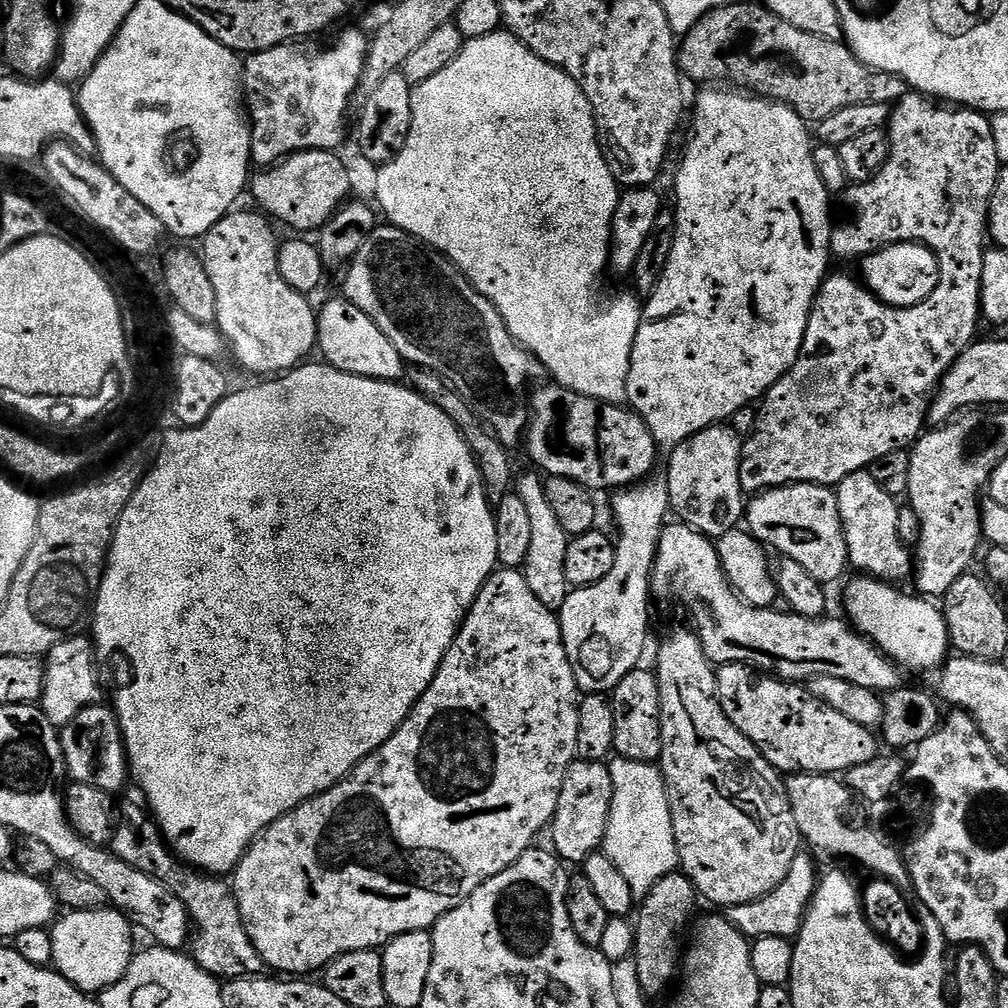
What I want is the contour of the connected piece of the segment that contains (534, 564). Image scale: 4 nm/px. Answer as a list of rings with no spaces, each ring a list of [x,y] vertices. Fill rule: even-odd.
[[[524,476],[515,481],[515,495],[522,498],[526,510],[530,514],[531,541],[530,554],[526,554],[526,562],[522,569],[526,578],[526,586],[534,590],[534,598],[542,602],[542,606],[553,610],[559,610],[566,602],[570,585],[566,578],[566,550],[568,549],[569,536],[566,530],[562,530],[561,523],[554,515],[549,500],[546,499],[544,480],[536,476]]]

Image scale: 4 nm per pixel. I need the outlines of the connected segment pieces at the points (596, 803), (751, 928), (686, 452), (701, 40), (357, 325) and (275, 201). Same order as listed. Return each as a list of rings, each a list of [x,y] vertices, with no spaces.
[[[575,759],[562,778],[562,794],[558,794],[558,806],[552,815],[550,833],[552,832],[551,851],[560,857],[565,865],[583,865],[590,854],[601,851],[604,835],[610,818],[610,806],[614,798],[614,778],[608,764]]]
[[[801,850],[794,858],[786,878],[773,892],[758,898],[749,904],[733,904],[727,909],[728,921],[749,941],[755,942],[762,938],[786,938],[792,940],[800,935],[800,925],[804,923],[804,914],[812,903],[812,895],[816,892],[818,871],[812,865],[813,857]]]
[[[727,423],[715,424],[671,449],[666,499],[683,523],[709,538],[719,538],[746,516],[746,494],[740,481],[744,440]]]
[[[738,2],[734,6],[713,8],[712,12],[702,17],[692,29],[683,33],[678,44],[678,59],[680,71],[689,81],[692,79],[704,84],[700,86],[716,86],[727,82],[740,90],[754,90],[757,96],[789,104],[806,122],[825,120],[837,110],[846,110],[846,106],[891,106],[910,91],[908,83],[898,74],[878,72],[869,64],[863,64],[844,40],[806,34],[798,30],[798,26],[790,26],[790,22],[778,18],[778,14],[774,14],[760,2]]]
[[[337,298],[323,309],[316,317],[316,342],[318,352],[332,368],[349,372],[355,376],[365,376],[371,380],[390,380],[400,382],[406,376],[406,362],[398,354],[394,342],[378,330],[378,326],[358,306]]]
[[[335,151],[299,152],[293,156],[287,156],[286,159],[281,160],[273,167],[257,171],[250,180],[250,196],[252,192],[253,198],[256,199],[257,205],[255,204],[255,207],[269,217],[275,218],[277,216],[282,223],[297,228],[300,231],[297,233],[300,234],[312,234],[323,228],[328,218],[335,212],[339,212],[341,204],[353,195],[352,176],[348,173],[347,166],[336,155]]]

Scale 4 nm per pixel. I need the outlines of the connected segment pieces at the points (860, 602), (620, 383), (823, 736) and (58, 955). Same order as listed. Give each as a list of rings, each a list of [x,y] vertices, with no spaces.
[[[867,574],[857,575],[857,580],[852,580],[848,584],[848,597],[844,604],[848,607],[846,619],[860,635],[866,637],[871,643],[876,645],[888,659],[893,660],[901,669],[909,668],[912,672],[928,672],[939,669],[941,665],[949,659],[950,641],[948,638],[948,623],[944,621],[943,611],[936,608],[931,599],[921,598],[919,595],[911,594],[907,596],[904,592],[899,592],[899,587],[891,583],[878,580],[874,576]]]
[[[501,30],[501,31],[499,31],[499,32],[495,32],[495,33],[494,33],[494,34],[490,34],[490,35],[489,35],[489,36],[487,36],[487,37],[486,37],[486,38],[478,38],[478,39],[477,39],[477,40],[470,40],[470,41],[467,41],[467,43],[465,43],[465,45],[464,45],[464,47],[463,47],[463,48],[462,48],[462,50],[461,50],[461,52],[460,52],[460,53],[458,53],[458,55],[457,55],[457,57],[456,57],[456,58],[454,58],[454,60],[453,60],[453,61],[452,61],[452,62],[450,62],[450,64],[449,64],[449,65],[448,65],[448,66],[446,66],[446,68],[445,68],[445,69],[444,69],[444,70],[439,70],[439,71],[438,71],[438,74],[434,74],[434,76],[433,76],[433,77],[432,77],[432,78],[427,78],[427,79],[426,79],[426,81],[423,81],[423,82],[421,82],[421,84],[418,84],[418,85],[415,85],[415,87],[413,87],[413,90],[412,90],[412,125],[411,125],[411,126],[410,126],[410,134],[409,134],[409,135],[408,135],[408,137],[407,137],[407,138],[406,138],[406,146],[402,146],[402,150],[401,150],[401,151],[400,151],[400,153],[399,153],[399,154],[398,154],[398,155],[397,155],[397,156],[396,156],[396,158],[395,158],[395,160],[393,160],[393,161],[392,161],[392,163],[390,163],[390,164],[386,164],[386,165],[383,165],[383,167],[381,167],[381,168],[380,168],[380,169],[379,169],[379,171],[377,171],[377,172],[380,172],[380,173],[378,173],[378,174],[377,174],[377,176],[376,176],[376,200],[377,200],[377,201],[376,201],[376,200],[375,200],[375,203],[376,203],[376,204],[377,204],[377,205],[378,205],[378,208],[379,208],[379,204],[378,204],[378,203],[380,203],[380,208],[381,208],[381,209],[380,209],[380,208],[379,208],[379,211],[380,211],[380,212],[381,212],[381,213],[382,213],[382,216],[383,216],[383,212],[382,212],[382,211],[384,211],[384,216],[385,216],[385,218],[386,218],[386,219],[388,219],[388,220],[385,220],[385,221],[387,221],[387,223],[388,223],[388,224],[389,224],[389,225],[391,225],[391,227],[393,227],[393,228],[401,228],[401,229],[402,229],[402,230],[406,230],[406,231],[407,231],[407,232],[408,232],[408,233],[409,233],[409,234],[410,234],[410,235],[412,235],[412,236],[414,236],[414,237],[416,237],[416,239],[417,239],[417,240],[419,240],[419,241],[420,241],[420,243],[421,243],[421,244],[428,244],[428,245],[429,245],[429,246],[430,246],[430,247],[432,247],[432,248],[437,248],[437,249],[438,249],[438,250],[439,250],[439,251],[440,251],[440,253],[442,253],[442,255],[443,255],[443,256],[444,256],[444,257],[446,257],[446,258],[447,258],[447,259],[448,259],[448,260],[449,260],[449,261],[450,261],[450,262],[451,262],[451,263],[453,263],[453,264],[456,264],[456,265],[457,265],[457,266],[458,266],[458,270],[459,270],[459,271],[460,271],[460,272],[461,272],[461,273],[462,273],[462,274],[463,274],[463,276],[464,276],[464,277],[466,277],[466,278],[467,278],[467,279],[468,279],[468,281],[469,281],[469,282],[470,282],[470,283],[471,283],[471,284],[472,284],[472,285],[473,285],[473,286],[474,286],[474,287],[476,287],[476,289],[477,289],[477,290],[479,290],[479,292],[480,292],[480,295],[482,295],[482,296],[485,296],[485,298],[487,298],[487,299],[488,299],[488,300],[489,300],[489,301],[490,301],[490,302],[491,302],[491,303],[492,303],[492,305],[494,305],[494,307],[495,307],[495,308],[496,308],[496,309],[497,309],[497,310],[498,310],[498,311],[499,311],[499,312],[500,312],[500,313],[501,313],[501,314],[502,314],[502,318],[503,318],[503,319],[504,319],[504,321],[505,321],[505,322],[506,322],[506,326],[507,326],[507,327],[508,327],[508,329],[509,329],[509,330],[510,330],[510,334],[511,334],[511,335],[512,335],[512,336],[513,336],[513,337],[514,337],[514,338],[515,338],[515,339],[516,339],[516,340],[517,340],[517,341],[518,341],[518,342],[519,342],[519,343],[520,343],[520,344],[521,344],[521,345],[522,345],[522,346],[523,346],[523,347],[524,347],[524,348],[525,348],[525,349],[526,349],[526,351],[528,351],[528,352],[531,352],[531,353],[532,353],[532,355],[533,355],[533,356],[535,356],[535,357],[536,357],[536,359],[537,359],[537,360],[539,360],[539,361],[540,361],[540,364],[541,364],[541,367],[542,367],[542,368],[543,368],[543,371],[544,371],[544,372],[545,372],[545,373],[547,373],[547,375],[548,375],[548,372],[549,372],[549,374],[550,374],[550,375],[552,375],[552,376],[549,376],[549,377],[551,377],[551,379],[552,379],[552,380],[553,380],[553,381],[555,381],[555,383],[557,383],[557,384],[560,384],[560,385],[562,385],[562,386],[563,386],[563,388],[569,388],[569,389],[570,389],[570,390],[574,390],[574,391],[575,391],[575,392],[577,392],[577,393],[578,393],[578,394],[586,394],[586,395],[587,395],[587,396],[589,396],[589,397],[590,397],[590,398],[594,398],[594,399],[595,399],[595,400],[598,400],[598,401],[601,401],[601,402],[603,402],[603,403],[605,403],[605,404],[620,404],[620,403],[621,403],[621,402],[624,402],[624,401],[627,401],[627,399],[628,399],[628,392],[627,392],[627,390],[626,390],[626,382],[627,382],[627,381],[628,381],[628,371],[629,371],[629,370],[630,370],[630,362],[631,362],[631,361],[632,361],[632,347],[633,347],[633,346],[634,346],[634,338],[635,338],[635,337],[636,337],[636,335],[637,335],[637,334],[638,334],[638,326],[639,326],[639,325],[640,325],[640,322],[641,322],[641,319],[642,319],[642,304],[641,304],[641,301],[639,301],[639,302],[638,302],[638,301],[636,301],[636,300],[635,300],[635,298],[636,298],[636,299],[637,299],[637,297],[636,297],[636,296],[635,296],[635,295],[633,295],[633,293],[632,293],[632,292],[631,292],[631,291],[629,291],[629,292],[630,292],[630,293],[628,293],[628,292],[620,292],[620,293],[618,293],[618,294],[617,294],[617,296],[604,296],[604,297],[602,297],[602,298],[601,298],[601,300],[600,300],[600,292],[599,292],[599,290],[598,290],[598,289],[596,289],[596,283],[598,283],[598,282],[599,282],[599,280],[600,280],[600,275],[602,275],[602,274],[603,274],[603,272],[604,272],[604,268],[605,268],[605,272],[606,272],[606,269],[607,269],[607,268],[608,268],[608,267],[609,267],[609,264],[610,264],[610,249],[611,249],[611,247],[612,247],[612,219],[613,219],[613,218],[614,218],[614,210],[615,210],[615,209],[616,209],[616,207],[617,207],[617,206],[618,206],[618,202],[619,202],[619,201],[620,201],[620,194],[621,194],[621,191],[622,191],[622,189],[621,189],[621,187],[620,187],[620,185],[619,185],[619,184],[617,184],[617,183],[616,183],[616,179],[615,179],[615,178],[614,178],[614,174],[613,174],[613,173],[612,173],[612,166],[611,166],[611,163],[610,163],[610,160],[609,160],[609,157],[608,157],[608,156],[607,156],[607,155],[606,155],[606,152],[605,152],[605,149],[604,149],[604,148],[603,148],[603,147],[602,147],[602,141],[601,141],[601,139],[600,139],[600,137],[599,137],[599,135],[598,135],[598,133],[597,133],[597,130],[596,130],[596,116],[595,116],[595,115],[594,115],[594,113],[593,113],[593,112],[592,112],[592,107],[591,107],[591,106],[590,106],[590,102],[589,102],[589,101],[588,101],[588,99],[587,99],[587,98],[586,98],[586,94],[582,94],[582,90],[581,90],[581,89],[580,89],[580,87],[579,87],[579,86],[578,86],[578,82],[574,82],[574,78],[570,78],[570,77],[569,77],[569,76],[567,76],[567,75],[566,75],[566,74],[565,74],[565,72],[564,72],[564,69],[562,69],[562,68],[555,68],[555,66],[554,66],[554,65],[552,65],[552,64],[551,64],[551,63],[550,63],[550,62],[546,62],[546,61],[545,61],[545,60],[543,60],[543,59],[542,59],[542,58],[538,58],[538,54],[534,54],[534,53],[533,53],[533,52],[532,52],[532,51],[531,51],[531,50],[530,50],[530,49],[529,49],[529,48],[527,48],[527,46],[526,46],[526,45],[524,45],[524,44],[523,44],[523,43],[522,43],[522,41],[521,41],[521,40],[519,40],[519,38],[518,38],[518,37],[516,37],[516,36],[513,36],[513,35],[512,35],[512,33],[511,33],[511,32],[509,32],[509,31],[507,31],[507,30]]]
[[[746,664],[719,665],[719,667],[716,668],[716,697],[720,699],[720,705],[726,714],[726,718],[730,718],[730,722],[734,722],[734,726],[738,730],[742,730],[742,734],[746,734],[746,738],[749,742],[751,742],[753,746],[764,755],[766,762],[770,762],[773,768],[781,774],[791,774],[797,770],[801,772],[844,774],[851,770],[854,766],[868,764],[878,754],[878,748],[876,748],[876,740],[878,744],[878,736],[873,729],[867,728],[866,726],[858,726],[858,722],[853,722],[851,718],[846,718],[846,714],[838,714],[838,710],[834,710],[826,702],[822,702],[818,698],[814,698],[807,687],[801,686],[796,682],[785,682],[779,678],[773,678],[768,674],[761,674],[755,667]]]
[[[111,906],[96,908],[92,912],[69,911],[51,925],[51,932],[51,963],[75,988],[81,988],[89,994],[103,993],[105,988],[119,982],[134,955],[133,925],[124,913]]]

